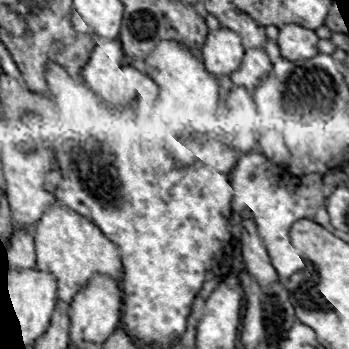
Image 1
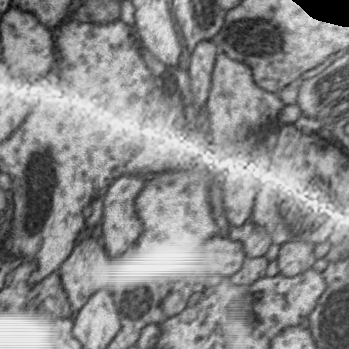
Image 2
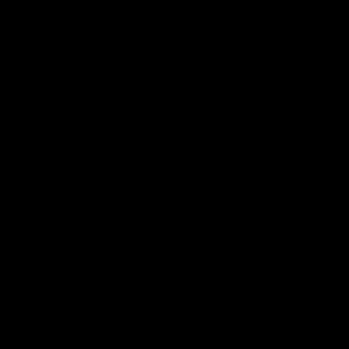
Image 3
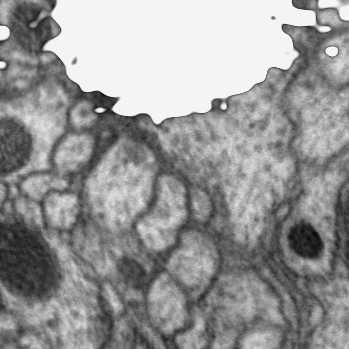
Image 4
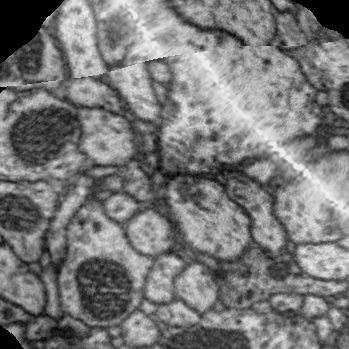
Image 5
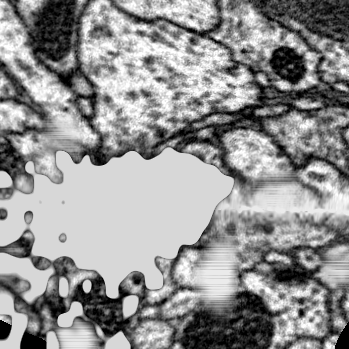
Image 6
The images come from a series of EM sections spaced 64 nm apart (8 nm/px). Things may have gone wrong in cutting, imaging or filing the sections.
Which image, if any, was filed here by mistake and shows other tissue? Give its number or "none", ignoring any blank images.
none

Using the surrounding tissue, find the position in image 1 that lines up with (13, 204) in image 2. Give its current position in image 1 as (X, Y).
(59, 152)

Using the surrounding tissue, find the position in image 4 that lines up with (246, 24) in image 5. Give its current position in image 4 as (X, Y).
(318, 131)

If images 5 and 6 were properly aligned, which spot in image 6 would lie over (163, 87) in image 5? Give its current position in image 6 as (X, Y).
(82, 96)

